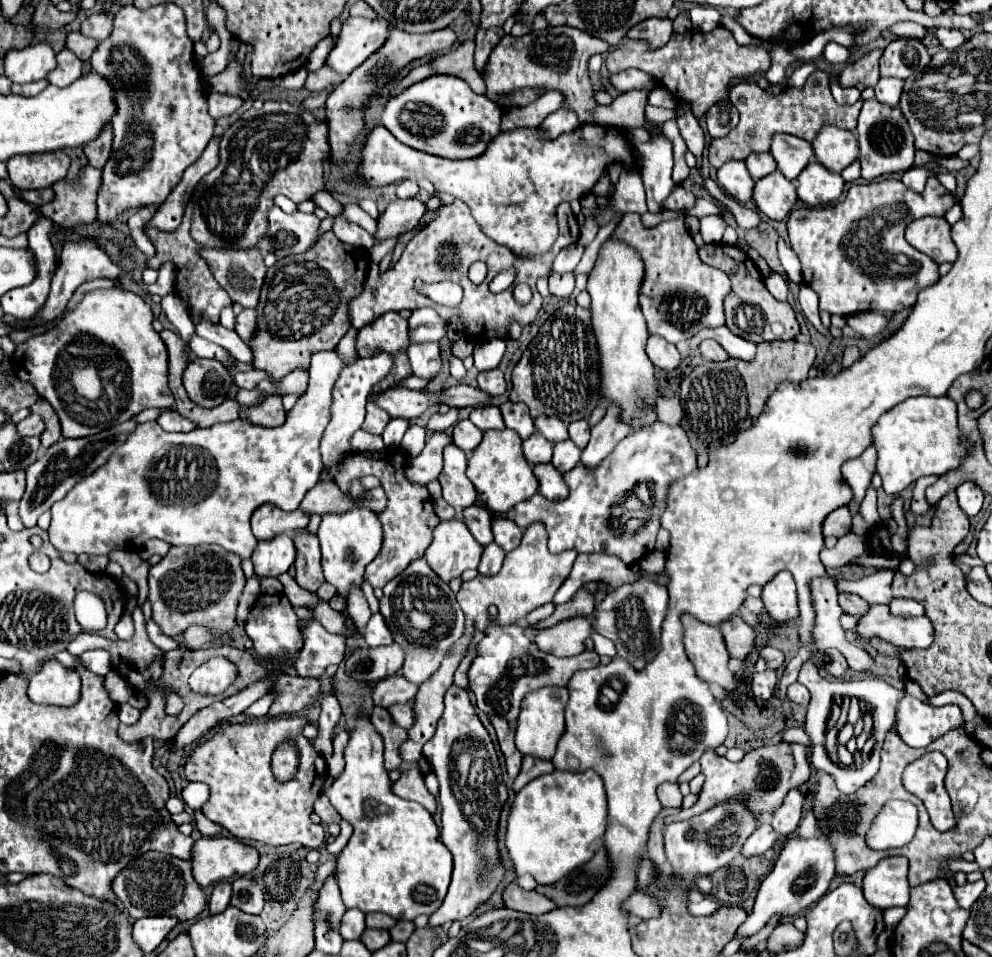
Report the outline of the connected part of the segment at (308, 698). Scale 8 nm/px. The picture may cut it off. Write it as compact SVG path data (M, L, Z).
M286 673L286 675L276 677L276 685L272 687L272 691L276 691L278 695L268 715L270 717L282 715L282 713L292 715L312 705L318 699L320 685L318 685L318 679L312 679L312 677L302 679L294 673Z

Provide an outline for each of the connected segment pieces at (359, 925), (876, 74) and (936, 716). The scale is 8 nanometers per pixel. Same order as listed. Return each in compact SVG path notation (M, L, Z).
M348 909L342 917L342 923L340 923L340 935L344 939L358 939L366 929L366 923L364 923L364 913L360 913L358 909Z
M874 49L870 53L866 53L862 59L850 63L842 73L840 73L840 83L842 87L848 85L858 85L862 81L862 85L866 87L874 87L880 79L880 71L878 71L878 59L882 57L882 49Z
M904 695L896 707L894 731L910 747L928 747L934 739L964 725L958 705L930 707L912 695Z

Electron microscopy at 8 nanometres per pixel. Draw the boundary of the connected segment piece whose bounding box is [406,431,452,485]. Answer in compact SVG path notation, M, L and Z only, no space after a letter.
M444 431L434 433L426 441L424 451L418 457L408 461L408 467L406 467L408 479L412 483L420 483L420 485L426 485L428 481L436 479L440 475L440 469L442 469L442 451L450 443L452 443L452 439Z

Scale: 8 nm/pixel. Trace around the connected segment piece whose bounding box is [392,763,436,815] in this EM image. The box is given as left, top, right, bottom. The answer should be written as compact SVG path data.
M418 763L416 765L400 765L400 779L396 783L392 783L392 791L402 799L420 803L432 815L436 813L436 799L424 787L424 775L422 775Z

